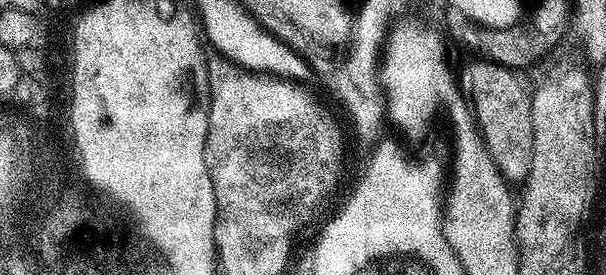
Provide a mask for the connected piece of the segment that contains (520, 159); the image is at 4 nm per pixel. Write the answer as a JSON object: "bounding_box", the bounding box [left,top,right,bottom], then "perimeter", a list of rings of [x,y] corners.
{"bounding_box":[458,59,534,183],"perimeter":[[[483,59],[473,61],[468,67],[460,71],[458,77],[458,84],[461,93],[464,94],[465,98],[470,102],[470,108],[474,114],[474,120],[477,129],[480,131],[480,138],[484,141],[484,146],[490,151],[490,159],[494,159],[494,163],[498,167],[498,171],[504,176],[504,180],[509,183],[523,183],[530,175],[530,159],[534,159],[534,123],[532,122],[532,98],[530,96],[529,90],[524,90],[524,85],[519,81],[517,74],[504,65],[494,64],[491,61],[485,61]]]}

